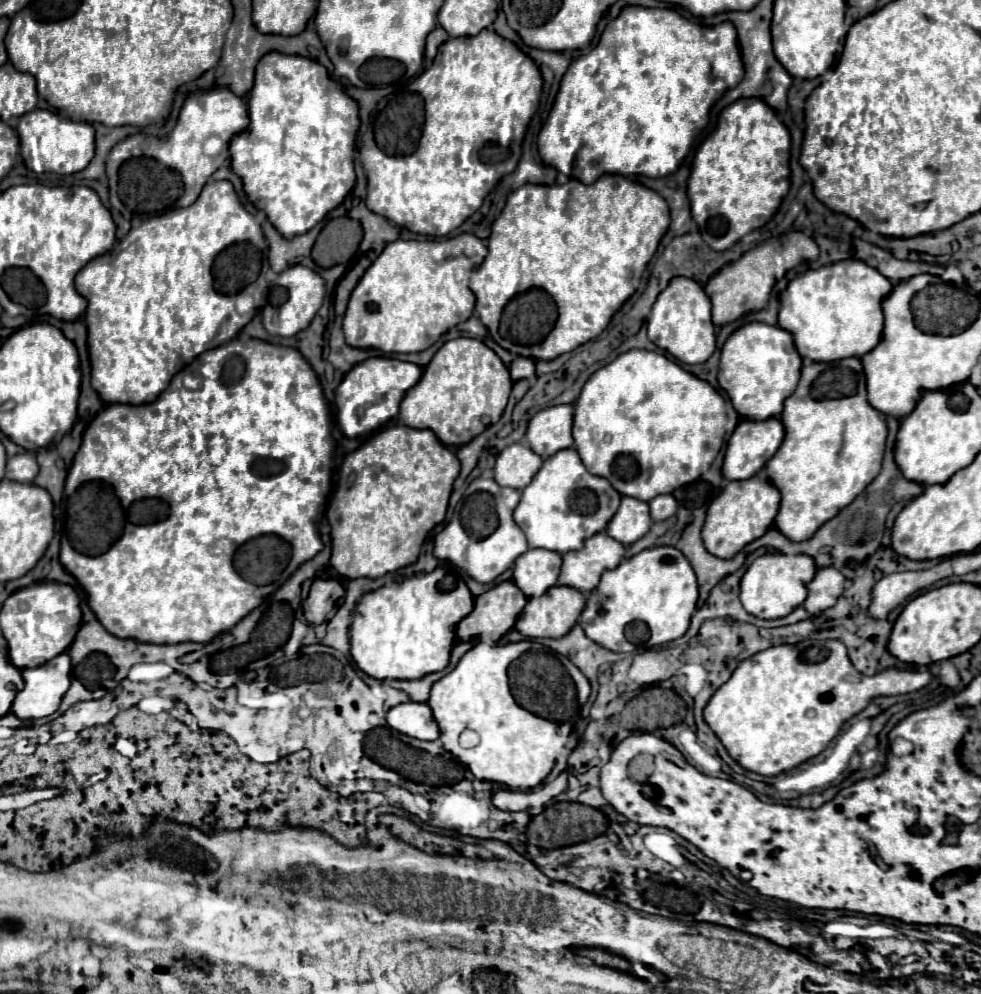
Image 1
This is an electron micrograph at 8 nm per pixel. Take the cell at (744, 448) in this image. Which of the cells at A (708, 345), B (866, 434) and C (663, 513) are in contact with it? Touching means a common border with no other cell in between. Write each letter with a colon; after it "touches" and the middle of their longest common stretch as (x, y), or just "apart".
A: apart
B: touches (779, 445)
C: apart

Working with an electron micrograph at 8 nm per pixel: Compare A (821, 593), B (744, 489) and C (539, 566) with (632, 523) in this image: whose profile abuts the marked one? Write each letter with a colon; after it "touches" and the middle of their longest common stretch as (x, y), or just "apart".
A: apart
B: apart
C: apart

